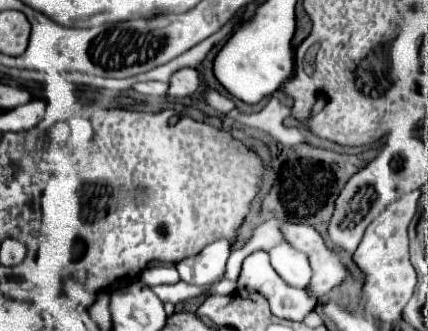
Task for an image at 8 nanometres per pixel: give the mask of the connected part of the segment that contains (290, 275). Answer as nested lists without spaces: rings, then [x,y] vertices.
[[[282,242],[274,246],[270,252],[270,264],[276,270],[276,274],[294,288],[304,288],[310,280],[310,266],[306,262],[306,256],[292,248],[290,244]]]

